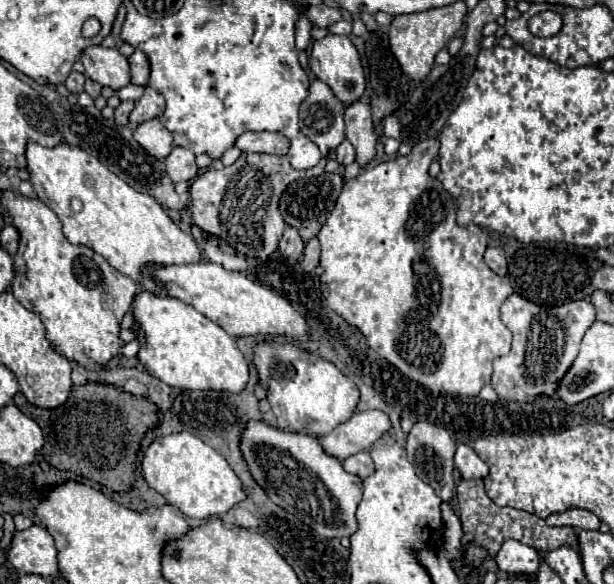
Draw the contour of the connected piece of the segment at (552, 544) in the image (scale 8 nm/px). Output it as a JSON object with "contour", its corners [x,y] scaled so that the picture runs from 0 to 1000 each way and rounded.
{"contour":[[[749,822],[743,829],[743,856],[746,856],[746,877],[749,877],[749,894],[752,894],[752,945],[759,949],[759,938],[765,928],[772,928],[775,935],[788,938],[801,955],[808,952],[808,945],[814,942],[818,928],[824,925],[844,925],[853,928],[860,935],[870,935],[876,942],[906,942],[912,935],[928,935],[938,945],[945,945],[945,932],[941,932],[941,914],[932,901],[912,901],[912,904],[899,904],[889,901],[889,894],[863,877],[853,873],[840,873],[840,870],[814,870],[808,866],[792,839],[788,839],[788,825],[785,822]]]}

